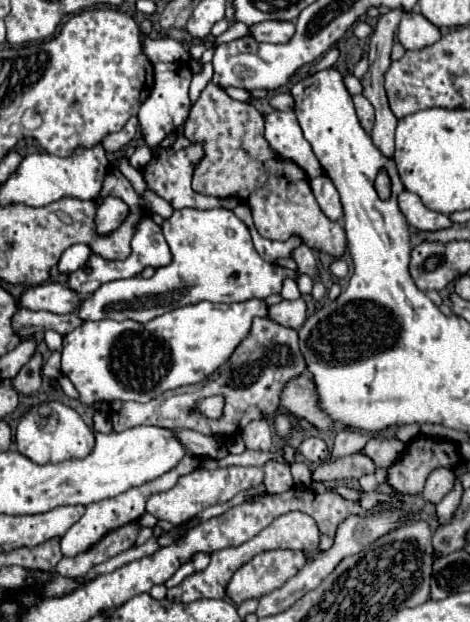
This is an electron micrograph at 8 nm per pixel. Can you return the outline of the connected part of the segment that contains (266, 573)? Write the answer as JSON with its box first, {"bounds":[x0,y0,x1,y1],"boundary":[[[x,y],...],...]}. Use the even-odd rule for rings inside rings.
{"bounds":[226,550,306,604],"boundary":[[[298,550],[260,552],[232,576],[226,592],[234,604],[248,598],[260,598],[276,588],[282,588],[288,578],[296,576],[298,570],[304,568],[306,560],[306,554]]]}

